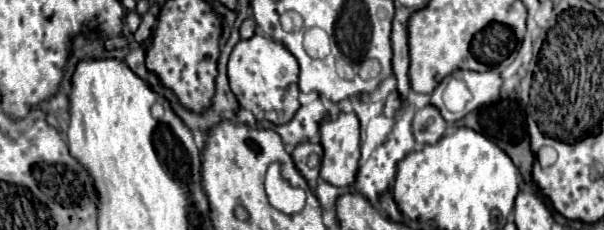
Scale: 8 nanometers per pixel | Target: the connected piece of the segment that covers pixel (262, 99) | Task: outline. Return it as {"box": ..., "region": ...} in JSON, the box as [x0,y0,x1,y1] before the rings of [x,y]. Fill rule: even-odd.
{"box":[228,35,298,125],"region":[[[252,35],[250,39],[240,39],[236,47],[230,53],[228,61],[228,79],[230,89],[236,95],[238,103],[258,115],[264,113],[264,119],[282,125],[294,117],[298,111],[298,63],[294,61],[294,55],[278,41],[264,37],[264,35]]]}

